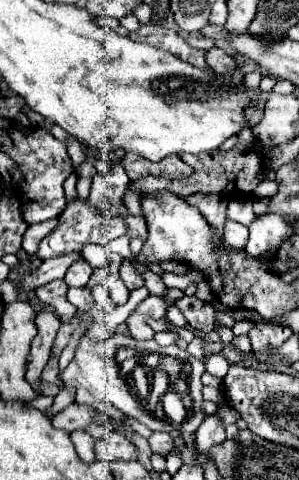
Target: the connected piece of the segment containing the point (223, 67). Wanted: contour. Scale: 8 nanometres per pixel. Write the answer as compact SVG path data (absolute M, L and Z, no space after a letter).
M210 48L208 52L206 52L206 66L212 70L212 72L216 72L218 76L222 76L222 74L226 74L226 72L232 72L234 68L236 68L236 62L234 62L234 58L230 58L228 54L224 54L220 48Z

